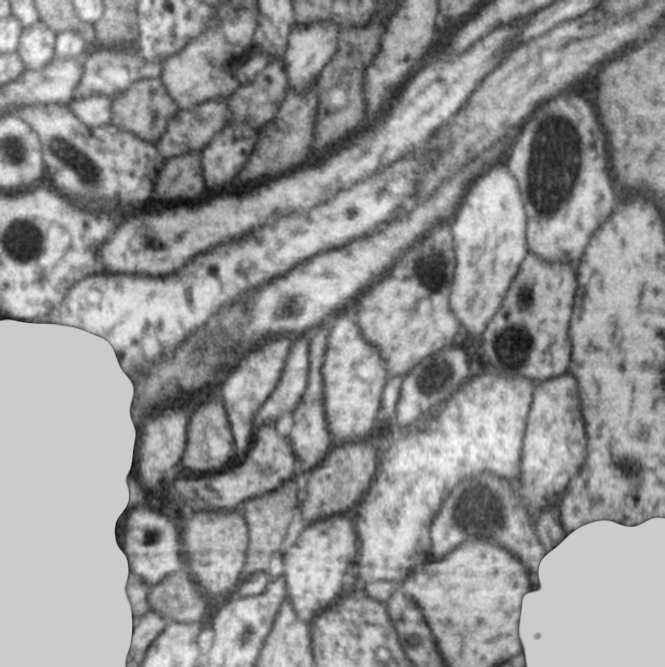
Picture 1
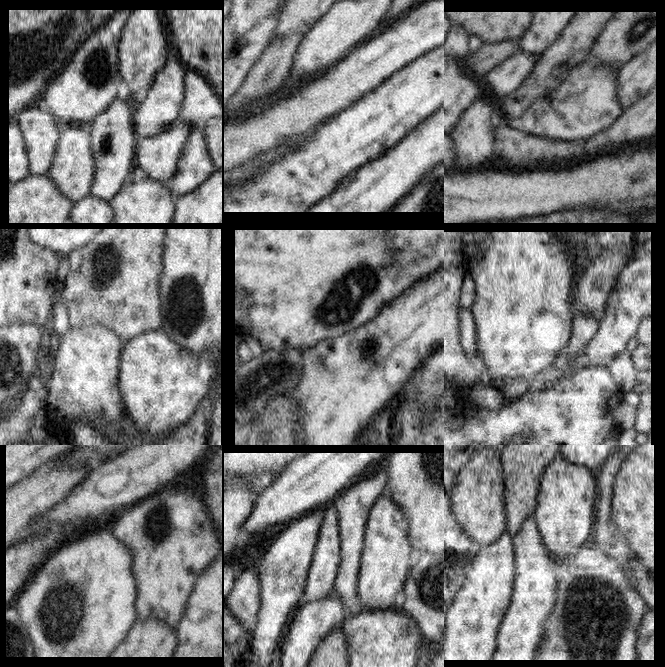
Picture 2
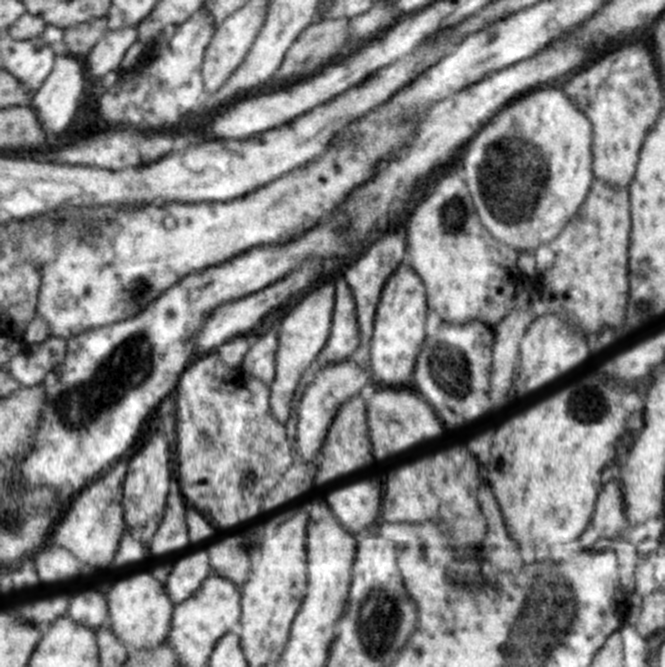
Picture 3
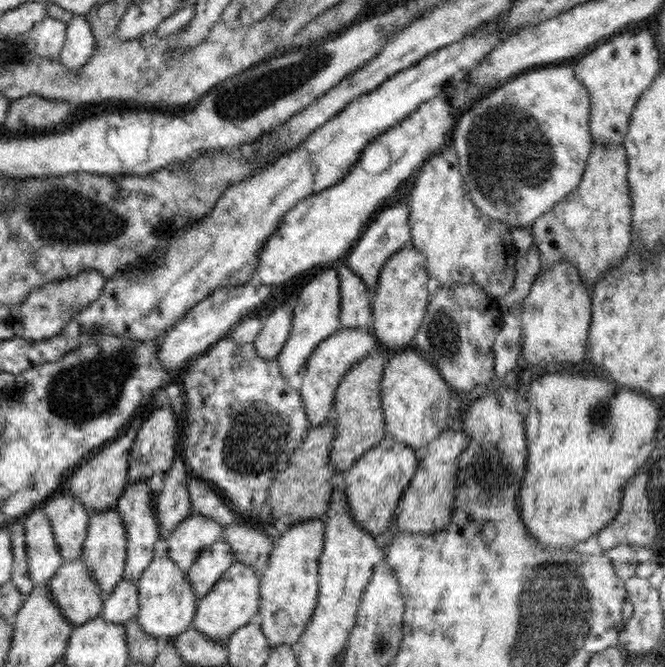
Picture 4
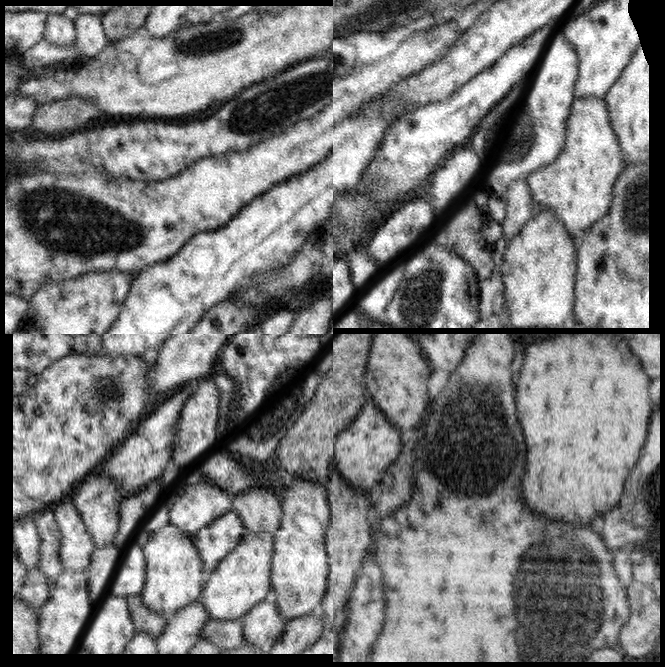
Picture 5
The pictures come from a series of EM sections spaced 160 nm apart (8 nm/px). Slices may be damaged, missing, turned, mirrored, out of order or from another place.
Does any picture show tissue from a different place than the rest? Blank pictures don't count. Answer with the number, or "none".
none

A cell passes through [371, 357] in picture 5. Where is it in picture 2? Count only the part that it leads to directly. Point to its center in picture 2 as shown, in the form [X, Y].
[382, 646]

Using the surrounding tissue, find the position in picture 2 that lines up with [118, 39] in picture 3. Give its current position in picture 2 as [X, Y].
[551, 48]

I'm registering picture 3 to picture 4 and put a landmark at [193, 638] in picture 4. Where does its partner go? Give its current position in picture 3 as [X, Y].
[183, 638]

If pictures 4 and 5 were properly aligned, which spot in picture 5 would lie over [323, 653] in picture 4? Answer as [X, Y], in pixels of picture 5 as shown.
[327, 634]

